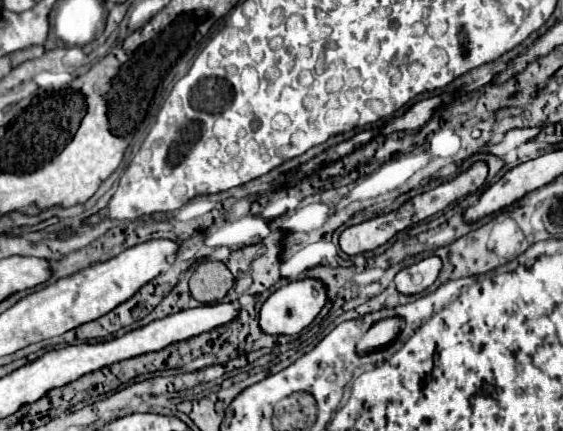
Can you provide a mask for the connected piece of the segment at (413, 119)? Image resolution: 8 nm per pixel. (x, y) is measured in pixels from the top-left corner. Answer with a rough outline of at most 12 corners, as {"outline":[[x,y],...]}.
{"outline":[[445,100],[415,102],[393,118],[379,134],[421,128]]}

